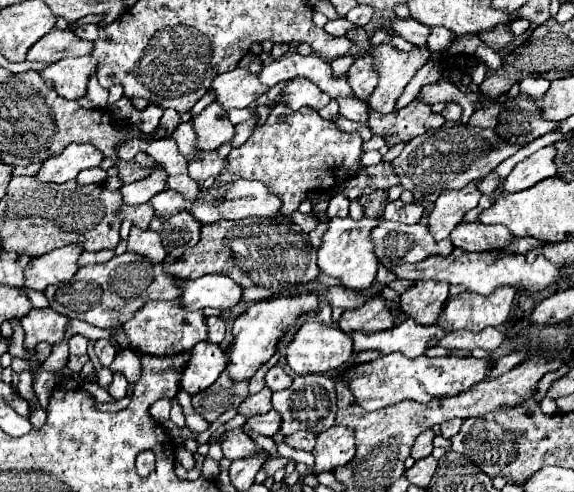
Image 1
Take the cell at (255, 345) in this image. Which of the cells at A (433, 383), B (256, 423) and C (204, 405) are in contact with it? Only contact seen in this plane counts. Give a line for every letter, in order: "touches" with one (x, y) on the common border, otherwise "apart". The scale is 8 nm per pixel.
A: apart
B: apart
C: touches (234, 379)

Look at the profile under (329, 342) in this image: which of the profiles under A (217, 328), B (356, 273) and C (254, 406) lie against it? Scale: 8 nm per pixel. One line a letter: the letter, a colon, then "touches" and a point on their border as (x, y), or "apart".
A: apart
B: apart
C: apart

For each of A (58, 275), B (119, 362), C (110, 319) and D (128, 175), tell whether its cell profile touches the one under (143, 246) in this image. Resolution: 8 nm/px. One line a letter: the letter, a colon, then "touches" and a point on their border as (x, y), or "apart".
A: apart
B: apart
C: touches (144, 256)
D: apart

